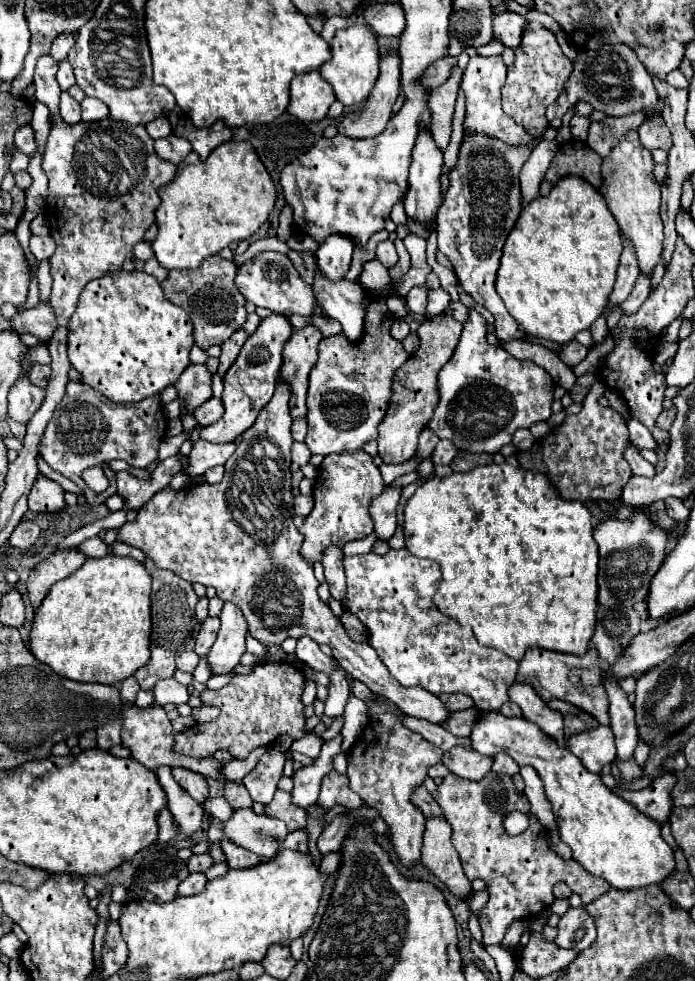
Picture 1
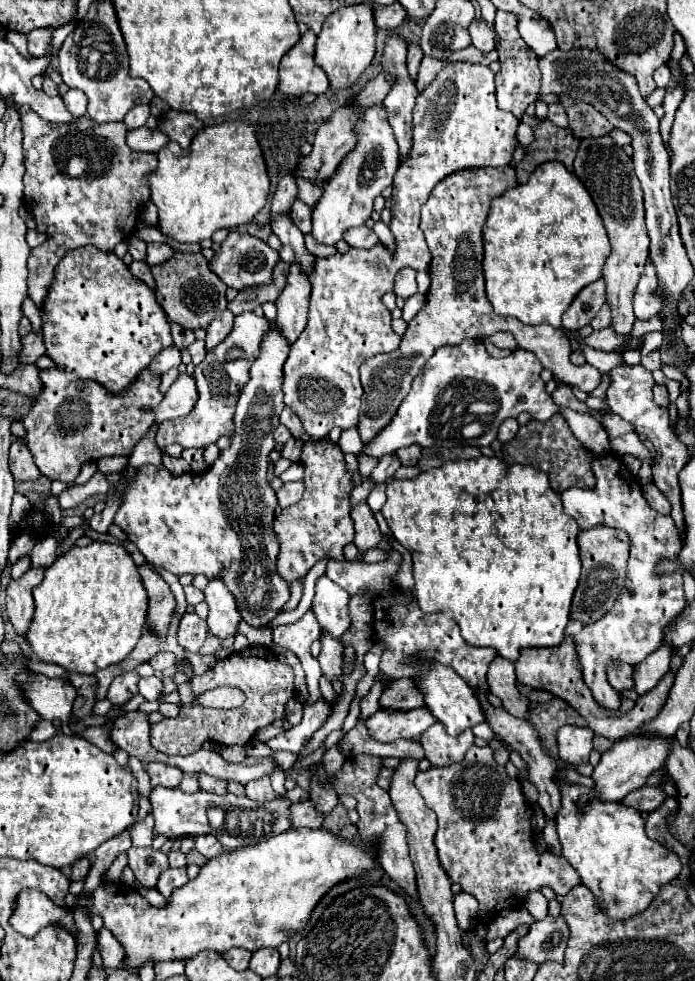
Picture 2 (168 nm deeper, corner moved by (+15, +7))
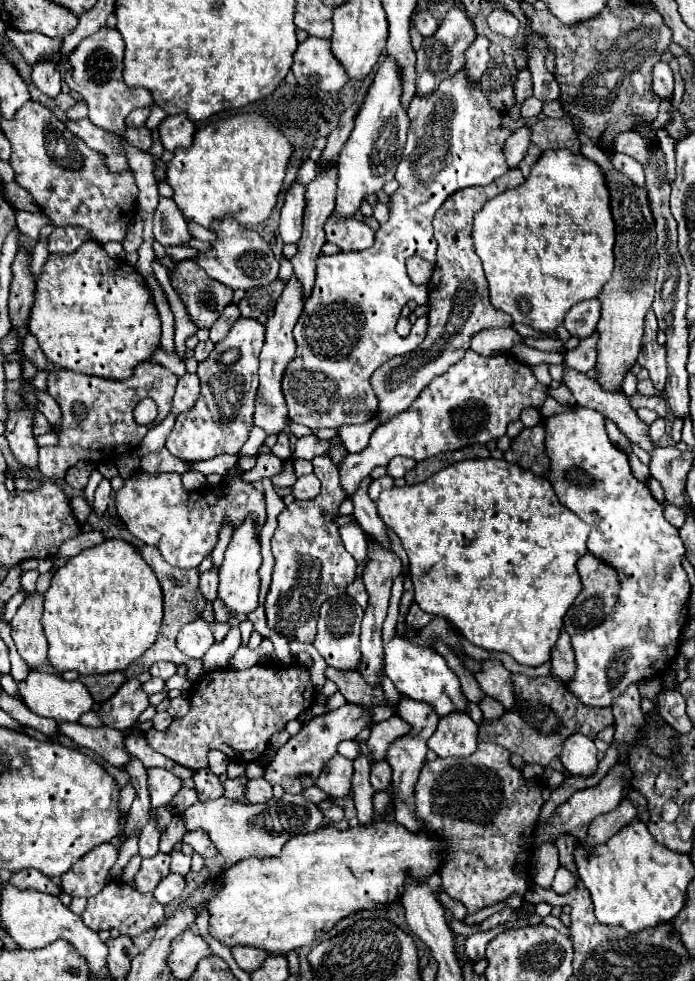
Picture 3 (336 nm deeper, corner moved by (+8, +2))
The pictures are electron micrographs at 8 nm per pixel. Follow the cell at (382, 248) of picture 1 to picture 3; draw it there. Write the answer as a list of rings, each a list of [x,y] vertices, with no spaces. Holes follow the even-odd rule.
[[[328,219],[326,241],[336,243],[342,251],[364,251],[374,245],[374,231],[358,219],[346,219],[342,223]]]

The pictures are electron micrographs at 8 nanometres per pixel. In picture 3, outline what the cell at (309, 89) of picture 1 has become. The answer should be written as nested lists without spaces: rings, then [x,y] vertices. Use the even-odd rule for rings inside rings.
[[[308,37],[304,43],[298,43],[292,73],[302,87],[330,93],[342,89],[348,81],[346,71],[332,57],[330,39],[318,37]]]

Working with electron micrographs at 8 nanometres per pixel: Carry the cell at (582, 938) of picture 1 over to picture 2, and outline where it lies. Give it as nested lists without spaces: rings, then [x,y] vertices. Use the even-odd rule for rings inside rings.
[[[547,916],[545,920],[531,924],[527,936],[517,940],[515,956],[519,960],[529,960],[529,962],[535,962],[535,964],[543,964],[543,962],[549,962],[549,960],[563,964],[563,960],[565,960],[563,952],[565,952],[565,946],[567,946],[567,938],[569,938],[569,928],[565,926],[565,920],[561,916]]]

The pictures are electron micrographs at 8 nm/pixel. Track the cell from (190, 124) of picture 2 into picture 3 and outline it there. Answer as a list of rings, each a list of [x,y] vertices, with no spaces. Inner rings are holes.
[[[172,115],[160,123],[158,131],[160,131],[160,141],[162,141],[164,149],[174,151],[176,147],[192,145],[196,125],[188,119],[188,115]]]

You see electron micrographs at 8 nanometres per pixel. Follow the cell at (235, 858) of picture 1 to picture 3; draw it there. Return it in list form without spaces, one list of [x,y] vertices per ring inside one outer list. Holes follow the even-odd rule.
[[[192,831],[192,833],[186,833],[182,843],[188,843],[194,847],[196,853],[200,853],[204,859],[210,859],[214,855],[218,855],[214,843],[208,839],[208,835],[204,831]]]

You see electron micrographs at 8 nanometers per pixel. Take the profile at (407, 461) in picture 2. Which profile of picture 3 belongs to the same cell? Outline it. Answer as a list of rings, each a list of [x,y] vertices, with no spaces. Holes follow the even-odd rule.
[[[396,457],[396,459],[392,459],[388,463],[388,475],[392,475],[392,477],[404,477],[410,469],[414,469],[414,465],[416,465],[416,461],[412,461],[412,459]]]

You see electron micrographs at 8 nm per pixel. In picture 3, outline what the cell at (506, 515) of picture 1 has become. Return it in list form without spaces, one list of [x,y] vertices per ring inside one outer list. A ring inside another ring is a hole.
[[[466,459],[460,463],[454,463],[450,467],[444,467],[436,471],[432,477],[428,477],[422,483],[416,485],[404,485],[404,487],[392,487],[380,493],[378,497],[378,515],[382,521],[392,527],[392,531],[400,537],[408,559],[410,559],[410,575],[414,583],[414,601],[420,605],[422,611],[434,617],[444,617],[456,625],[456,629],[476,647],[488,649],[488,651],[502,651],[512,655],[520,665],[538,667],[550,659],[550,651],[556,645],[556,639],[564,625],[564,615],[576,595],[580,593],[580,575],[576,575],[576,561],[586,551],[586,539],[588,539],[588,525],[582,523],[572,511],[568,511],[556,497],[552,483],[546,477],[534,475],[532,471],[520,469],[514,463],[508,463],[504,459]]]

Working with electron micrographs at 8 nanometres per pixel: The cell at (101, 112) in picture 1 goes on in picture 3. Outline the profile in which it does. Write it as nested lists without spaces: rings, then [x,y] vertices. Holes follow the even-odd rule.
[[[76,101],[76,103],[66,111],[66,115],[68,115],[70,119],[84,119],[84,117],[88,115],[88,105],[86,105],[84,101]]]

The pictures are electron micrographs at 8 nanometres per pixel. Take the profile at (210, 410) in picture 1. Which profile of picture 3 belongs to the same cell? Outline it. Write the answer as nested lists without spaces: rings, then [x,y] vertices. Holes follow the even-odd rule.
[[[182,375],[176,385],[174,401],[172,401],[172,413],[180,415],[182,411],[190,411],[200,395],[200,385],[198,385],[198,375]]]

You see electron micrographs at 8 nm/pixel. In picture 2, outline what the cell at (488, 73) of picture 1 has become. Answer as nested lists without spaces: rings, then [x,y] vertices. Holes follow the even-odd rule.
[[[455,62],[445,66],[437,78],[417,96],[415,108],[413,108],[413,132],[411,132],[411,152],[405,160],[401,160],[395,178],[393,178],[393,206],[391,206],[391,222],[389,228],[395,236],[395,250],[385,248],[381,242],[377,242],[369,250],[351,248],[349,252],[315,258],[313,272],[309,274],[311,280],[311,304],[309,304],[309,320],[301,336],[291,344],[289,358],[285,362],[285,378],[283,378],[283,394],[285,394],[285,406],[289,406],[299,420],[303,422],[303,428],[307,434],[313,434],[313,438],[323,438],[329,434],[331,428],[339,426],[343,430],[357,426],[359,422],[359,408],[361,408],[361,396],[363,388],[359,382],[359,366],[383,352],[393,352],[401,336],[397,336],[391,330],[391,312],[383,304],[381,296],[387,292],[393,292],[395,274],[409,266],[415,270],[427,270],[431,262],[431,252],[427,248],[427,242],[423,238],[423,232],[419,228],[419,210],[427,202],[433,188],[447,176],[469,170],[469,168],[499,168],[509,166],[513,152],[515,152],[515,130],[519,122],[513,114],[503,112],[497,108],[495,100],[495,82],[493,72],[489,66],[483,64],[469,64],[469,62]]]

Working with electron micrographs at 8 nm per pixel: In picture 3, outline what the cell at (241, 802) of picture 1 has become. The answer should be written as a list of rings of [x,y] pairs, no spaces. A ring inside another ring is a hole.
[[[200,769],[194,773],[194,785],[198,791],[198,799],[216,799],[224,795],[224,785],[220,783],[218,775],[214,775],[210,769]]]

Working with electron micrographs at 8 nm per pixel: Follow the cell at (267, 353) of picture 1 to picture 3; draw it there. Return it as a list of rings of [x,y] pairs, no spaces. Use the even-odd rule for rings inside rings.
[[[240,317],[230,333],[216,343],[206,361],[198,365],[200,397],[192,411],[176,417],[176,425],[166,439],[166,449],[186,461],[204,461],[222,453],[236,455],[252,429],[254,397],[258,389],[258,355],[264,345],[264,325],[256,319]]]

